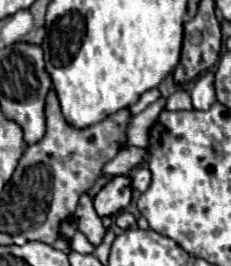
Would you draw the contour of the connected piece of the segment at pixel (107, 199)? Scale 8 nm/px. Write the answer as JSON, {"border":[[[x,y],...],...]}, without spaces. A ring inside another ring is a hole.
{"border":[[[114,176],[94,198],[98,216],[114,216],[130,204],[130,176]]]}

